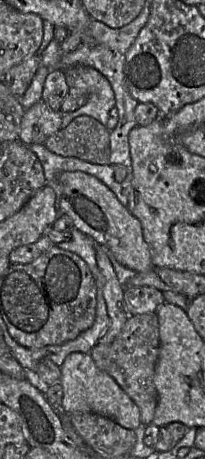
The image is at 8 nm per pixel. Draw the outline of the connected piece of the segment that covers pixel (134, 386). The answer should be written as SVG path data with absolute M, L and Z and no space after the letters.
M153 312L129 315L112 343L96 344L90 351L96 366L110 375L138 406L141 423L145 425L152 423L158 403L158 393L153 380L159 347L159 321L156 312Z

